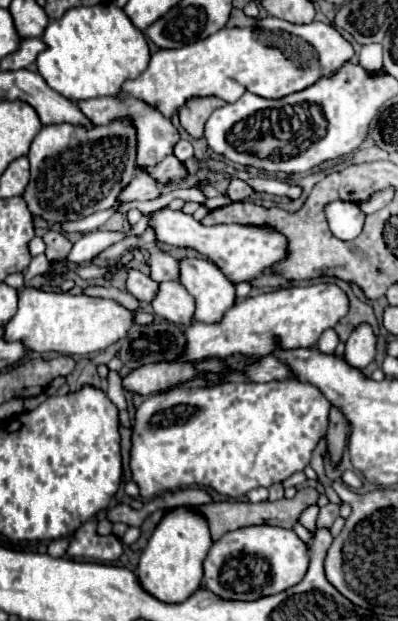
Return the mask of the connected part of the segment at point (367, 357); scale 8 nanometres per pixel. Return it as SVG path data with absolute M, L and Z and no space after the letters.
M363 322L363 324L359 324L351 332L351 336L349 336L349 340L347 340L345 346L347 346L345 348L347 362L351 366L363 370L375 358L375 352L377 352L377 336L375 336L373 328Z

